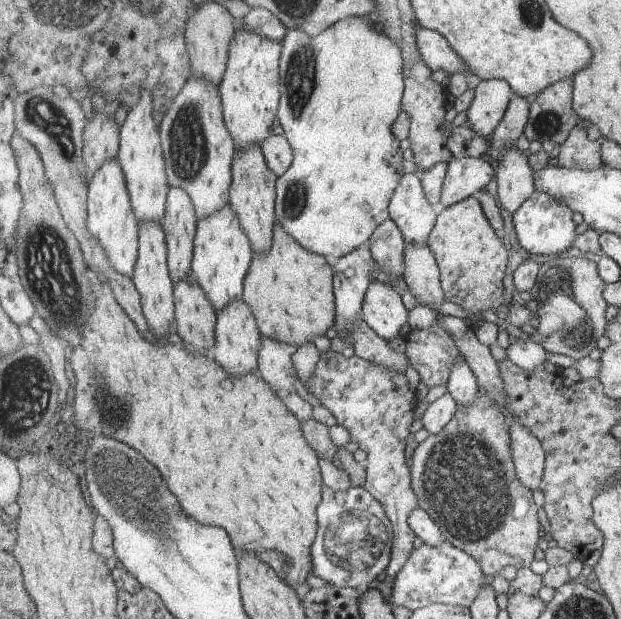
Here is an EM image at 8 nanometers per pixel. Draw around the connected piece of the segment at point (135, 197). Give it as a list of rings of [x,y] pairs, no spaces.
[[[144,92],[138,106],[127,112],[121,126],[118,158],[126,176],[126,186],[139,223],[163,222],[166,216],[168,190],[171,188],[168,184],[166,158],[159,132],[160,121],[154,118],[154,109],[154,94]]]

